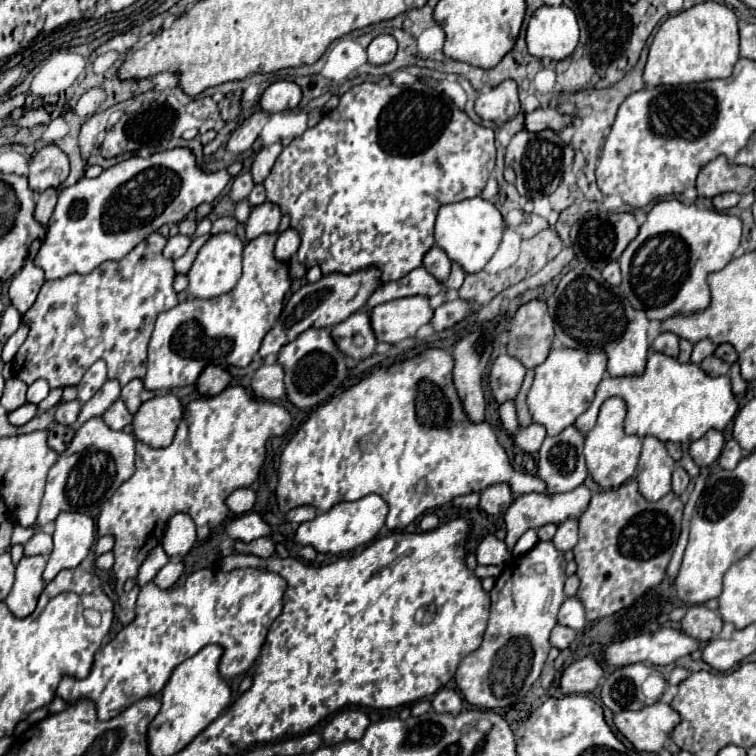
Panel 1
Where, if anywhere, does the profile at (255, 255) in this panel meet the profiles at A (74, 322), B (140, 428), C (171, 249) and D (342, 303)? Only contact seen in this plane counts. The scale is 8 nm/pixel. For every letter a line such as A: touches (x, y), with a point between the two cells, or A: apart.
A: touches (150, 338)
B: touches (161, 392)
C: apart
D: touches (274, 322)

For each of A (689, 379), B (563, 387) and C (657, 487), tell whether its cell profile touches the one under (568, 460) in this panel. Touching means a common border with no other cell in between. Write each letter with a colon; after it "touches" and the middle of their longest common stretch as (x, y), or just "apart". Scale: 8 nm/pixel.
A: touches (578, 430)
B: touches (561, 431)
C: apart

